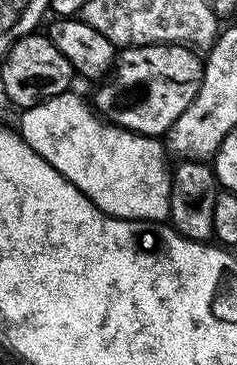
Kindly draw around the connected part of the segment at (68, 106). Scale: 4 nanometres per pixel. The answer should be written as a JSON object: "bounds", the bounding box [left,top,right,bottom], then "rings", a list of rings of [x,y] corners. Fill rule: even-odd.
{"bounds":[19,92,171,224],"rings":[[[66,92],[55,96],[54,98],[48,98],[45,102],[40,102],[38,106],[30,106],[24,111],[25,114],[21,118],[21,126],[19,125],[19,133],[37,154],[42,154],[47,160],[47,164],[51,164],[51,168],[55,168],[63,175],[67,180],[71,180],[71,184],[75,184],[75,188],[82,190],[88,198],[104,214],[109,214],[113,218],[125,218],[129,222],[151,222],[154,224],[161,224],[169,218],[169,188],[171,185],[171,170],[170,167],[165,167],[165,154],[167,155],[166,147],[163,145],[162,139],[157,136],[150,136],[147,134],[135,134],[131,130],[125,130],[124,127],[114,124],[112,121],[97,118],[101,117],[98,111],[94,109],[92,105],[89,106],[80,98],[79,95],[73,94],[74,92]]]}

